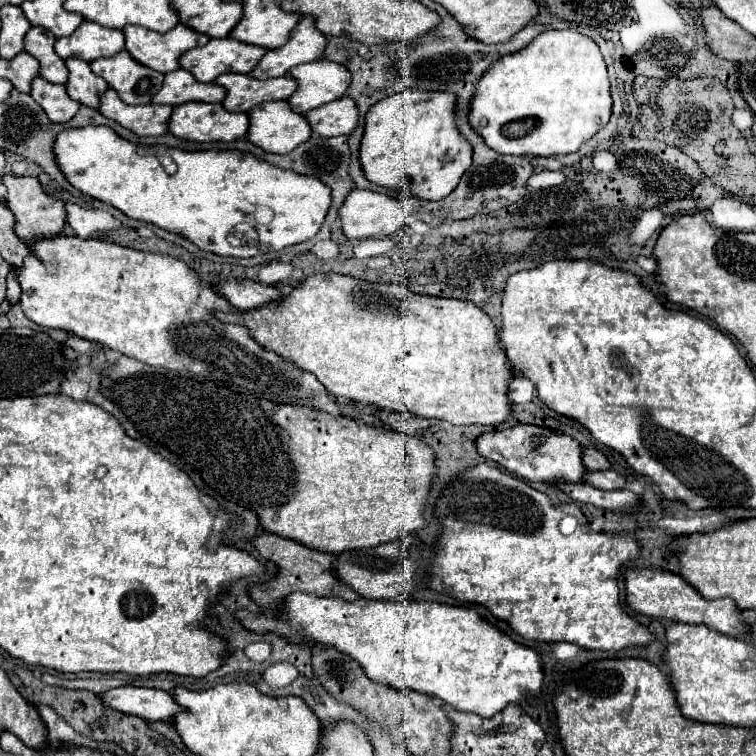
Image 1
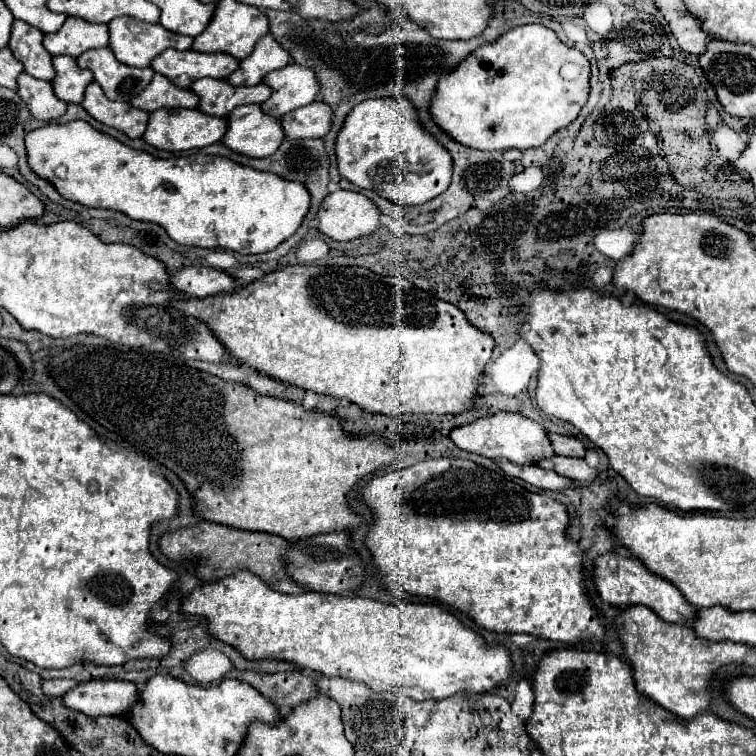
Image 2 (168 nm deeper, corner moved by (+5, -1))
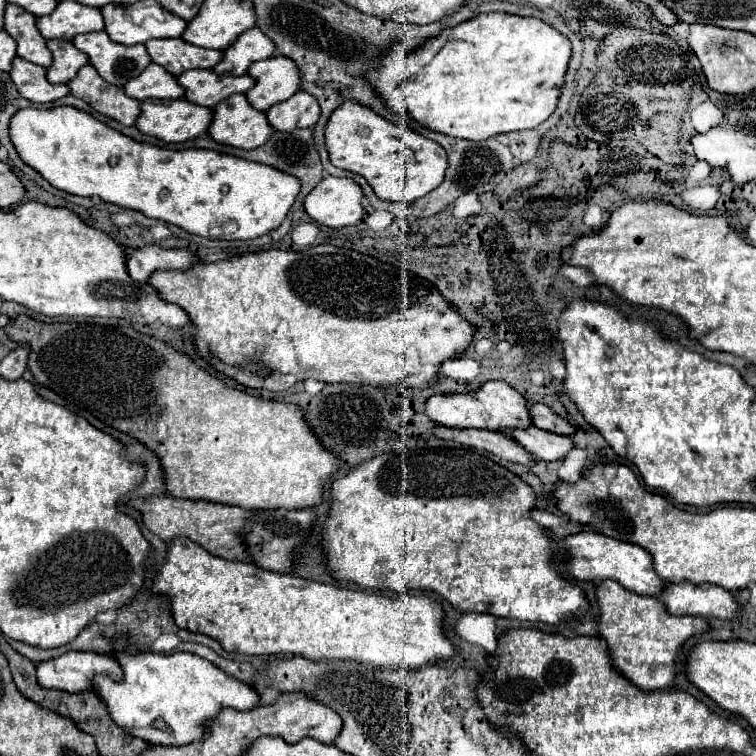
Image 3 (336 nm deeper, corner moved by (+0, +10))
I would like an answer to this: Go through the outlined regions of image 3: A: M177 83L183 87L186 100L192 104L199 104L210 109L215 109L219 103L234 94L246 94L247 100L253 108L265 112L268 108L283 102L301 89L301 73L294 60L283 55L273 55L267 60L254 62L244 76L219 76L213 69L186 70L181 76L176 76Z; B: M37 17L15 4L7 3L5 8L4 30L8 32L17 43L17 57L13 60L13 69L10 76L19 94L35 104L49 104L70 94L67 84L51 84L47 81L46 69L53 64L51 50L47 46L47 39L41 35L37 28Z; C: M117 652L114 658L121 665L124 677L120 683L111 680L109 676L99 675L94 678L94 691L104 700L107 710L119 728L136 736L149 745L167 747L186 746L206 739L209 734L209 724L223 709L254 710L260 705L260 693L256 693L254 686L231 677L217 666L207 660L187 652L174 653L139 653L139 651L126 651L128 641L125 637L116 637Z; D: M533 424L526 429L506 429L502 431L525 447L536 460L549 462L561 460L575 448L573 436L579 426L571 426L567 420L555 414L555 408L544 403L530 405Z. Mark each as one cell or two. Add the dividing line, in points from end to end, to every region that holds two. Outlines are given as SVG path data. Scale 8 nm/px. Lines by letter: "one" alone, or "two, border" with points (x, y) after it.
A: two, border (247, 73), (255, 78), (255, 83), (245, 93)
B: two, border (18, 56), (41, 65), (45, 69)
C: one
D: two, border (532, 426), (538, 426), (570, 436)

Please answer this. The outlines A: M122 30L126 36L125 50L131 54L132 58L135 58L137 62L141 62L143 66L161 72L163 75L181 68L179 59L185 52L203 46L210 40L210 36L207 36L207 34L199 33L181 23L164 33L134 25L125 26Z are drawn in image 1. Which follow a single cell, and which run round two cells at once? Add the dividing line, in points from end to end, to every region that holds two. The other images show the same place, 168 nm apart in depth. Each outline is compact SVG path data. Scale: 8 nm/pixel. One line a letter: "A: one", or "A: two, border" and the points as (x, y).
A: one

